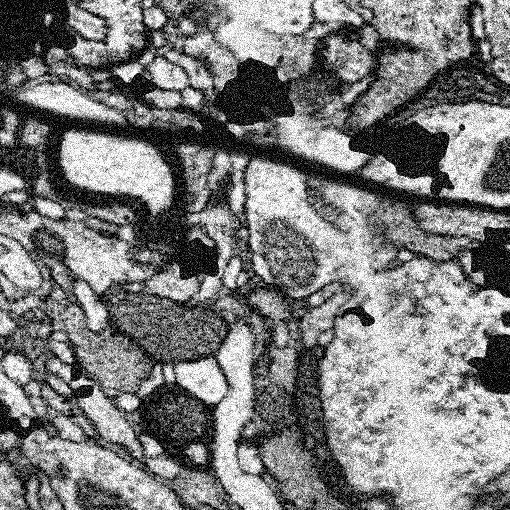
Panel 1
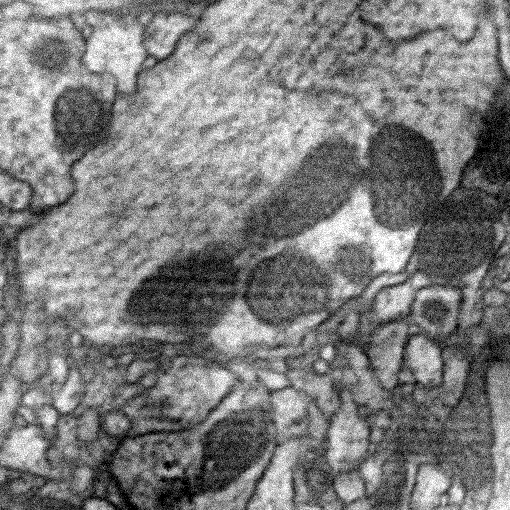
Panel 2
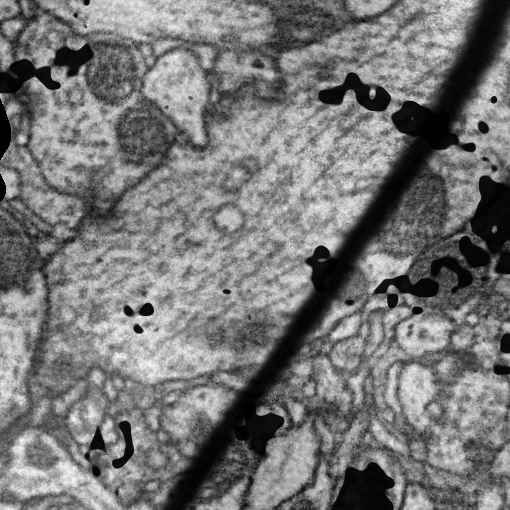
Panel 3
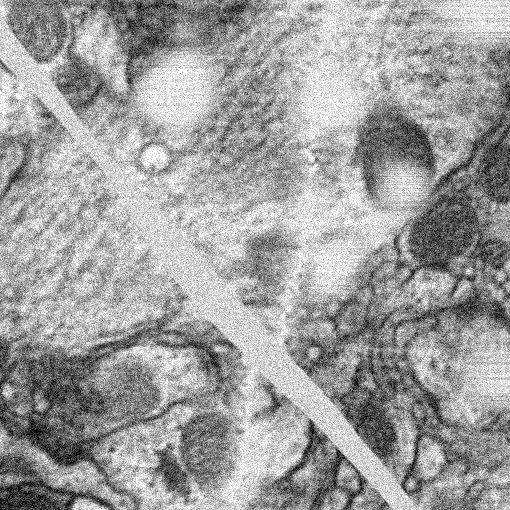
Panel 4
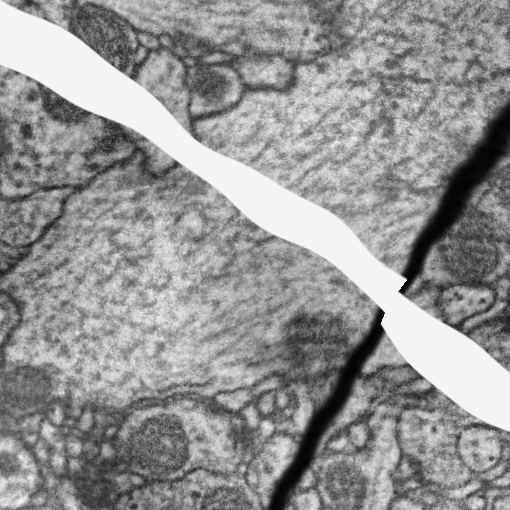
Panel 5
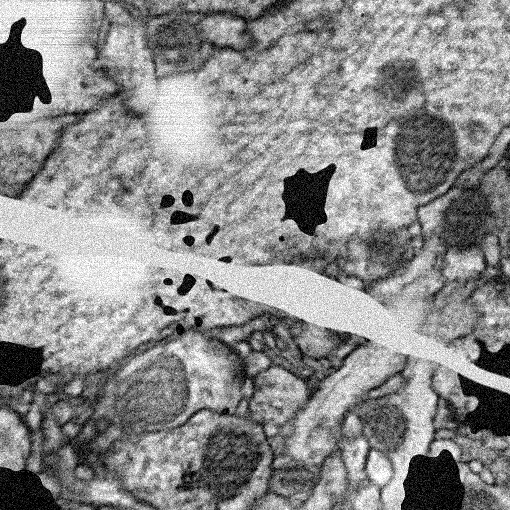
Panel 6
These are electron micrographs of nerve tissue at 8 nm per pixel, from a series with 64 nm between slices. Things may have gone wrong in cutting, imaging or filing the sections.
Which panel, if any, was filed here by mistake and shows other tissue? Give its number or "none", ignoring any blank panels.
1

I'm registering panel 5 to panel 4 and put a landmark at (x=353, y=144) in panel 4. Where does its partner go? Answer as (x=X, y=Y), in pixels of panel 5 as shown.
(x=432, y=185)

